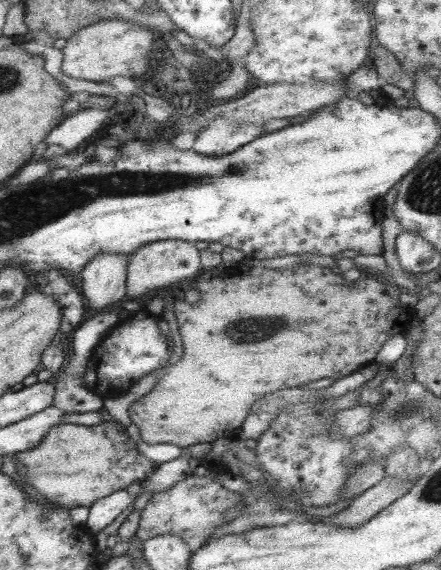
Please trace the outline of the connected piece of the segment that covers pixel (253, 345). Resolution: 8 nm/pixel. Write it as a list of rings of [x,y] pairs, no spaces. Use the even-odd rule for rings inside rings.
[[[307,264],[273,270],[236,265],[219,271],[210,267],[198,273],[195,289],[200,296],[197,302],[176,301],[173,304],[183,354],[175,364],[159,372],[159,380],[149,394],[129,406],[131,423],[137,426],[139,440],[145,444],[174,444],[182,449],[197,442],[210,443],[219,437],[234,439],[253,401],[267,393],[301,387],[316,379],[331,377],[338,380],[367,364],[374,364],[375,355],[389,337],[404,334],[411,328],[413,315],[411,309],[399,302],[397,296],[401,288],[393,283],[380,283],[371,275],[348,281],[341,273],[333,273],[330,267]],[[277,290],[287,298],[283,304],[285,308],[273,304],[273,292]],[[309,318],[313,324],[301,324]]]

